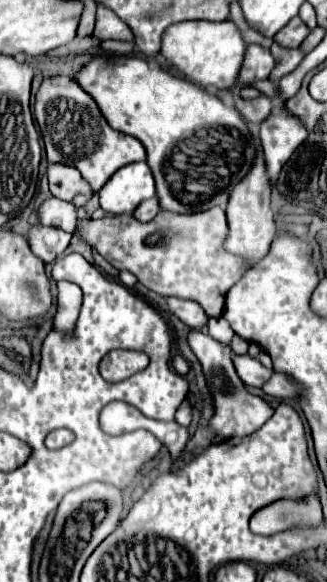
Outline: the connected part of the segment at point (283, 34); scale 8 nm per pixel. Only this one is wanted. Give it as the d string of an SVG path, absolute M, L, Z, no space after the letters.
M295 17L295 19L291 19L291 23L287 23L287 27L283 27L283 31L279 31L273 37L273 41L279 43L281 47L285 47L285 49L295 49L295 47L301 45L301 41L307 35L309 35L307 25L299 17Z

